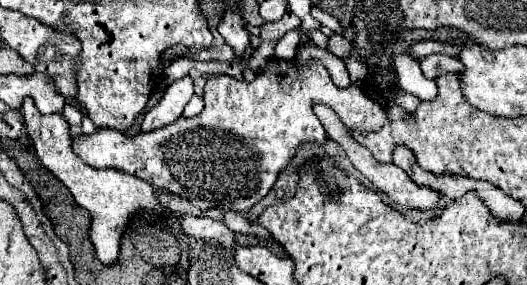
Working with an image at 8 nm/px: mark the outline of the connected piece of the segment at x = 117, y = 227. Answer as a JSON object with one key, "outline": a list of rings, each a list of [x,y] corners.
{"outline":[[[23,100],[21,104],[21,114],[25,122],[27,136],[33,142],[35,156],[41,160],[41,164],[57,178],[61,180],[73,194],[75,202],[85,208],[91,216],[91,226],[89,226],[89,240],[95,246],[95,254],[103,264],[113,264],[115,258],[119,256],[119,242],[121,234],[127,228],[127,220],[131,220],[133,212],[139,210],[149,210],[149,208],[161,208],[155,190],[151,184],[145,180],[125,174],[115,168],[93,168],[85,164],[79,156],[75,156],[71,148],[71,132],[65,120],[59,114],[43,116],[31,104],[31,100]]]}

